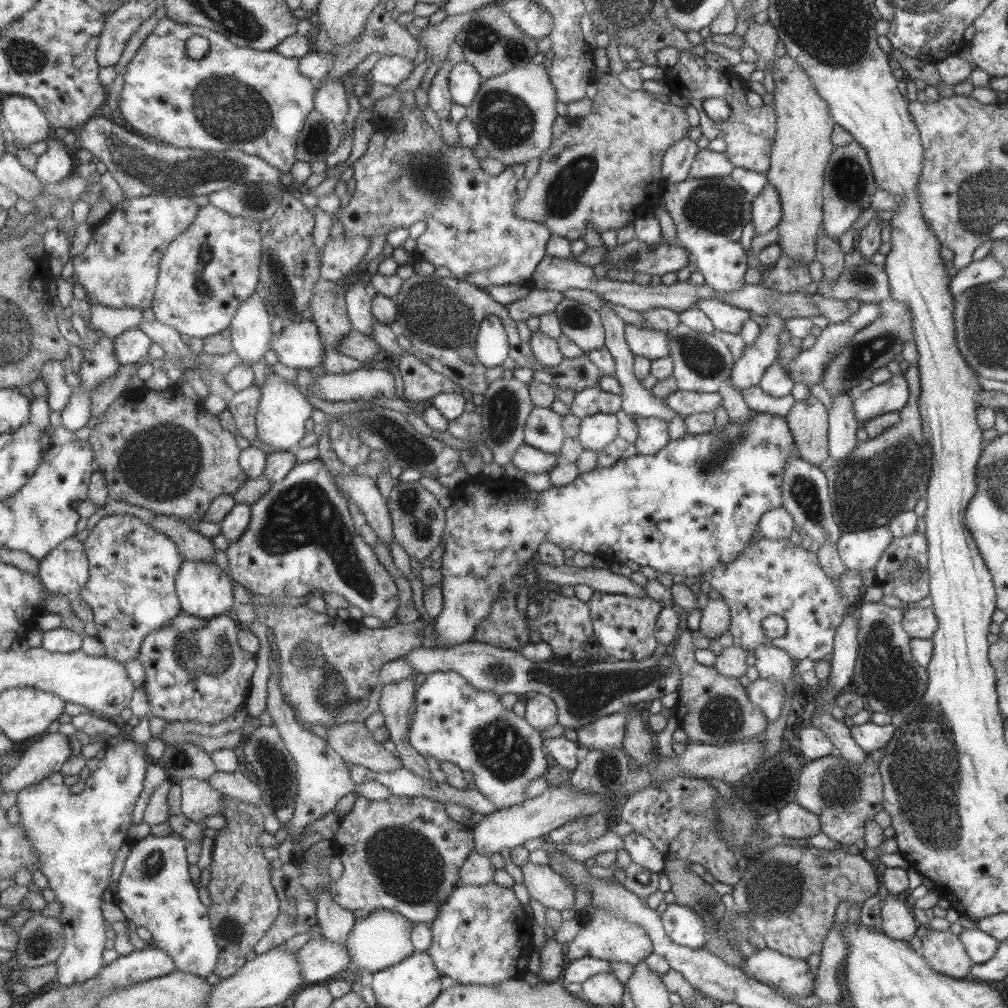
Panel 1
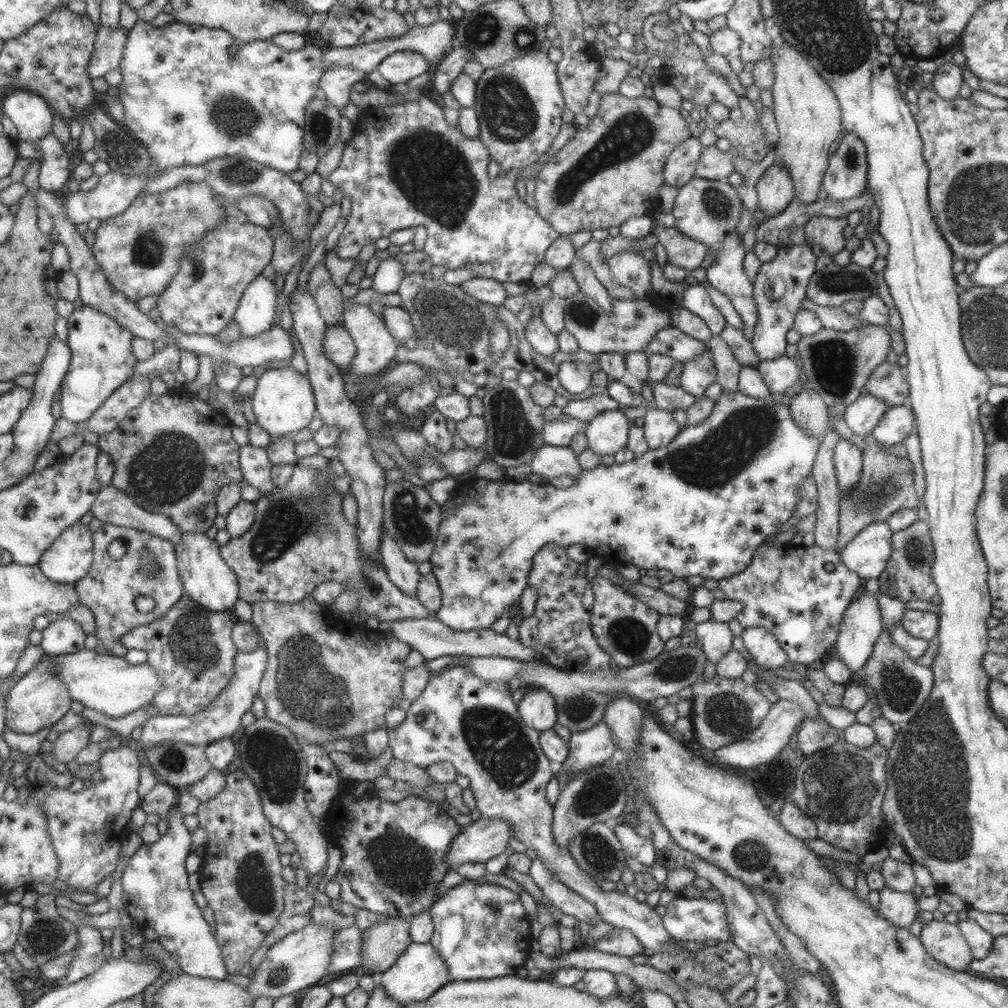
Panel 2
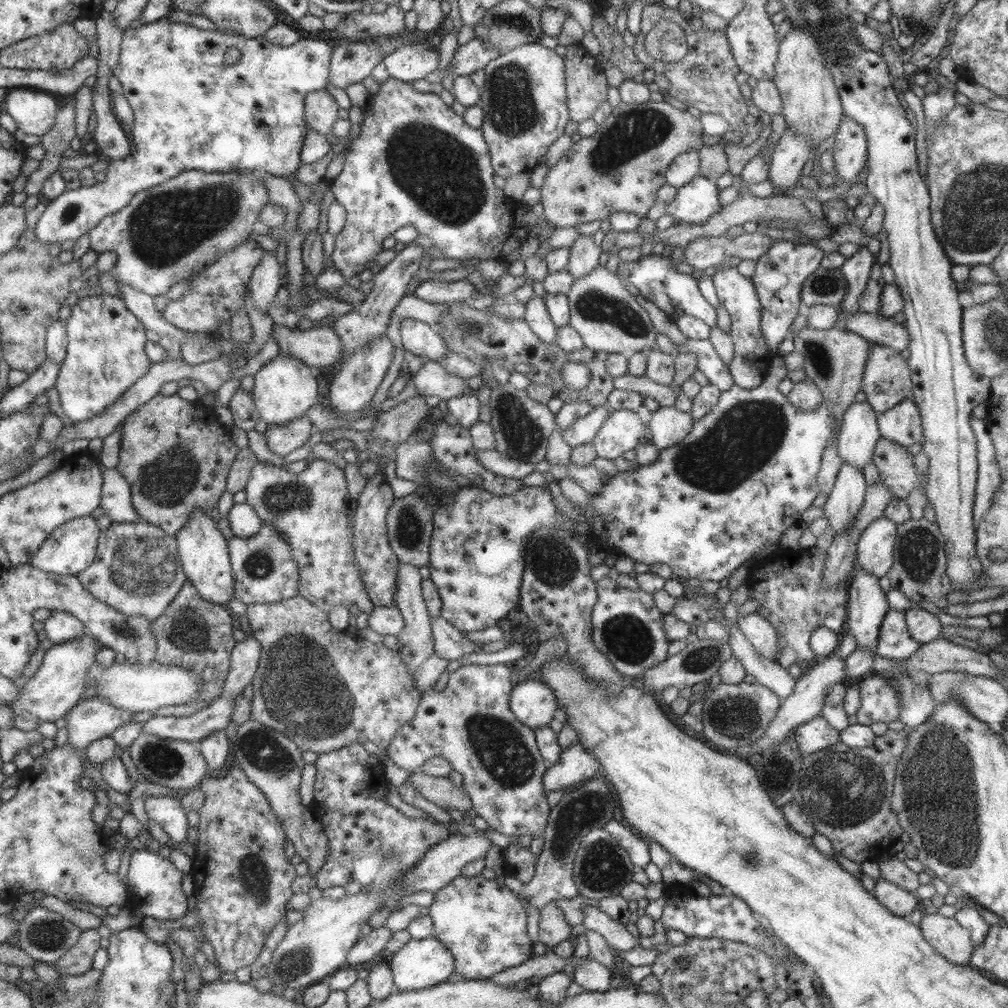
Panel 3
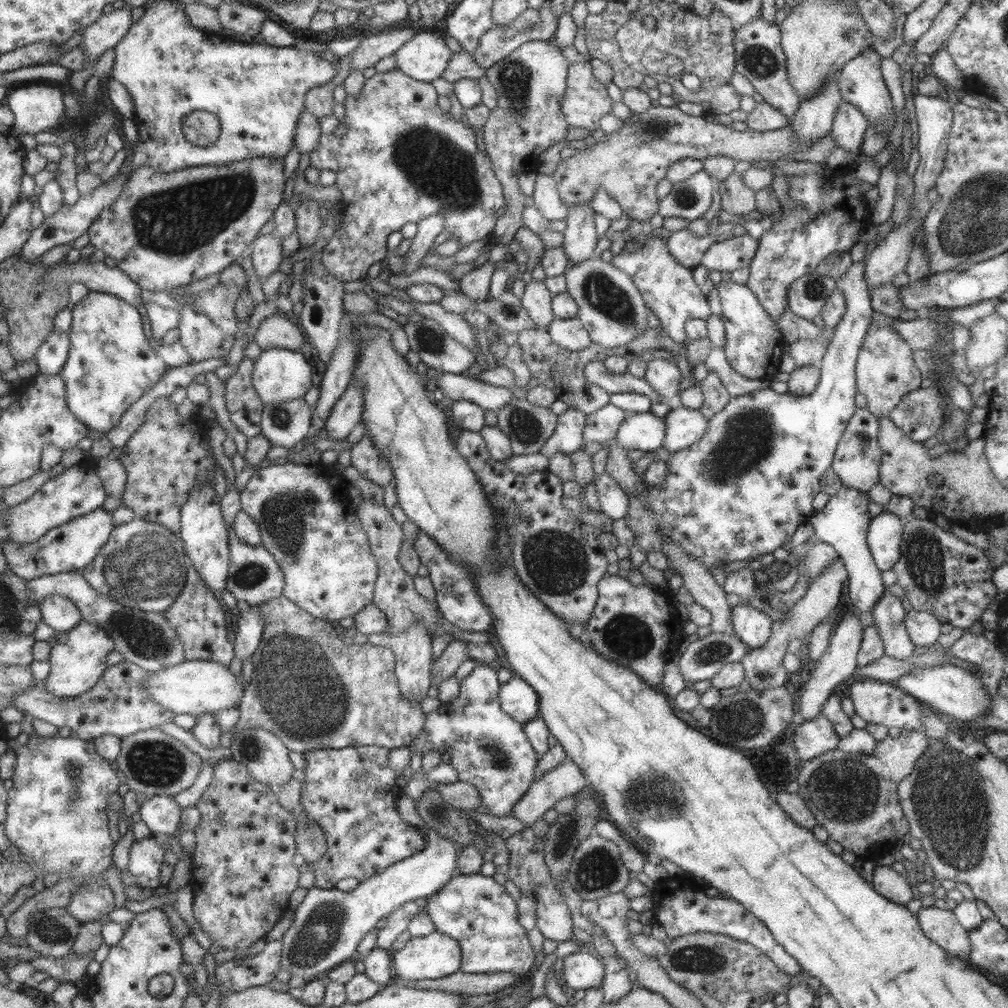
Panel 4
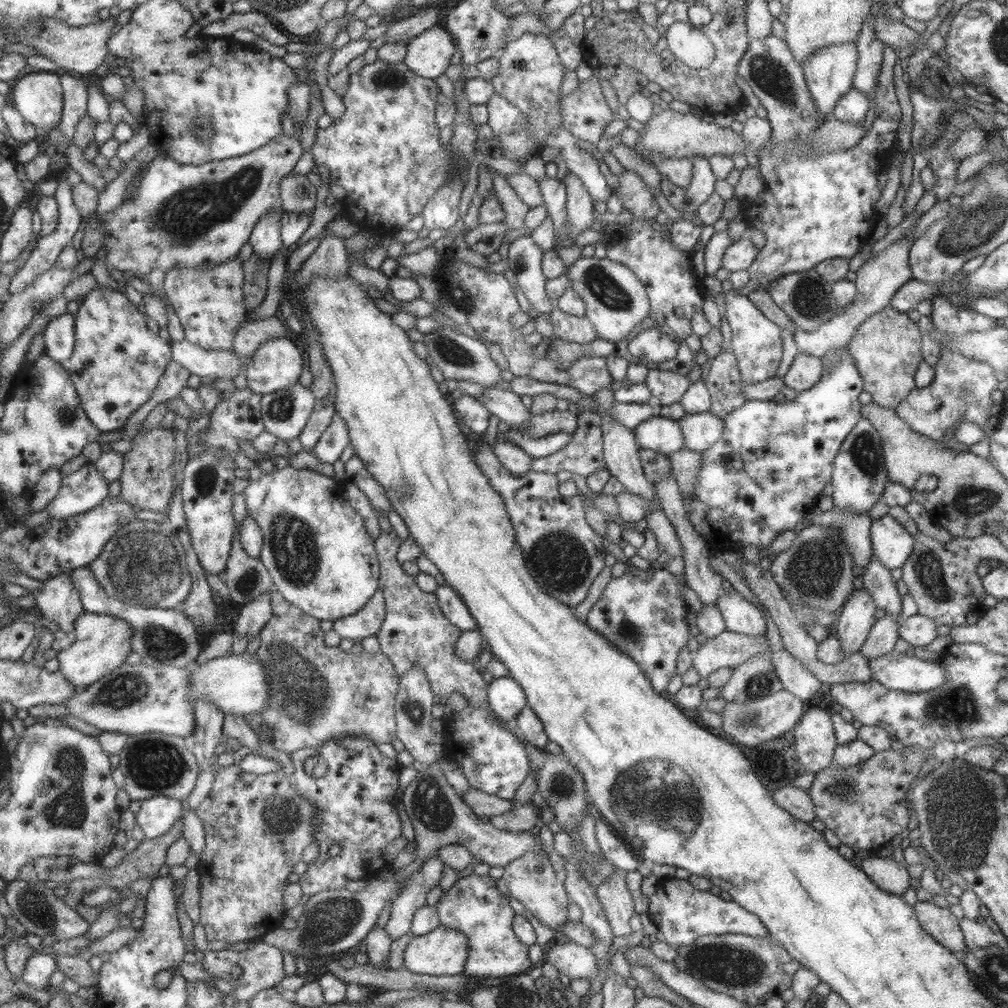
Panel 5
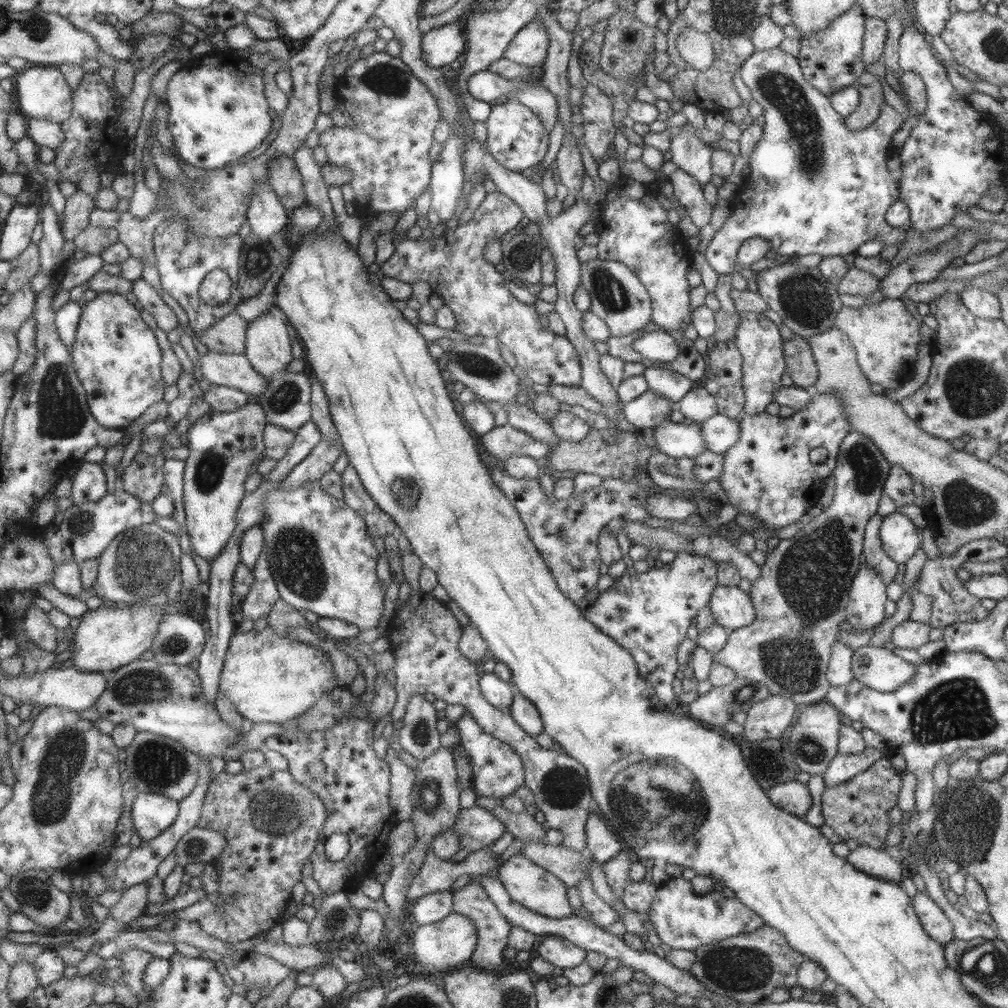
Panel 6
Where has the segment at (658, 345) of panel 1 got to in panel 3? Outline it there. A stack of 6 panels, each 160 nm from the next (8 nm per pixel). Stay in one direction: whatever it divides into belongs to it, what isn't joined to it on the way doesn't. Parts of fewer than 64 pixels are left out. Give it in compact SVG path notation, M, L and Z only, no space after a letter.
M687 338L685 344L676 345L678 352L693 354L697 360L697 369L716 386L720 392L725 392L734 385L734 380L728 372L728 366L723 364L713 349L711 341L707 339Z

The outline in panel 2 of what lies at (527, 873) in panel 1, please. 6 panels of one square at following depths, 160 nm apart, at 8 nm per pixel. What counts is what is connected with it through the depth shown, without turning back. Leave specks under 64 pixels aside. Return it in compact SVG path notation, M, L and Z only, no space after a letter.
M535 857L530 864L528 875L543 893L542 902L553 905L565 914L574 916L578 922L599 922L595 905L569 890L555 875Z

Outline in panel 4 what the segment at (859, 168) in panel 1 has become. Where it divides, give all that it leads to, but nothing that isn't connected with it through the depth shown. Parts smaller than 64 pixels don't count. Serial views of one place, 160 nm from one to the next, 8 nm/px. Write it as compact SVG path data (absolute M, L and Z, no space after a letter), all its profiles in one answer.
M840 102L832 121L831 132L839 148L856 156L861 153L859 146L869 124L866 116L851 103Z

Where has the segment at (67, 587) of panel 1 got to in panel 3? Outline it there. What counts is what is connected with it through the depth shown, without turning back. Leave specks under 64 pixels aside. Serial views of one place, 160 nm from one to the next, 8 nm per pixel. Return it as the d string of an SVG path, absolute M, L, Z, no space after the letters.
M91 515L66 520L47 535L39 548L32 553L28 563L43 572L56 575L76 575L85 570L96 555L100 530L95 520Z

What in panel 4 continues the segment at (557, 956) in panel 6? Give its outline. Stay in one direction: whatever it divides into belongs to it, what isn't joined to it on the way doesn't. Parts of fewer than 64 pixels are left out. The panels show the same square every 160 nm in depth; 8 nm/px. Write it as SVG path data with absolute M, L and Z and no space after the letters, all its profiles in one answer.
M576 951L562 958L565 985L573 991L597 988L603 980L603 963L591 951Z

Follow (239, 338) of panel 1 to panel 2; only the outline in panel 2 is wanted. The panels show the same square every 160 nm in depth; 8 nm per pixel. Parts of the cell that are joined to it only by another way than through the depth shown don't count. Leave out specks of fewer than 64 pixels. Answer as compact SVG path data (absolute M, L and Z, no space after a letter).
M268 271L253 278L234 312L241 337L251 338L269 330L274 320L277 290Z

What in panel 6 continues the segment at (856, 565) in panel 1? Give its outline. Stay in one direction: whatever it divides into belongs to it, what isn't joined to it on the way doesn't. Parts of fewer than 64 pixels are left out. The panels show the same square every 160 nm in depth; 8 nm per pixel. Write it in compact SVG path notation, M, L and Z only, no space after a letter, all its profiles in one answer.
M899 511L882 517L879 538L884 553L897 564L905 563L920 548L916 526Z

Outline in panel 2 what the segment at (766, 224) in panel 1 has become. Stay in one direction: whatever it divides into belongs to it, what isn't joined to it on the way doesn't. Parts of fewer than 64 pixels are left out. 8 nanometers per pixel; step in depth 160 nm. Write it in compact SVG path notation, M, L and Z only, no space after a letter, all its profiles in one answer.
M777 159L765 169L754 185L758 196L759 212L765 214L765 218L777 216L794 198L794 188L787 169Z

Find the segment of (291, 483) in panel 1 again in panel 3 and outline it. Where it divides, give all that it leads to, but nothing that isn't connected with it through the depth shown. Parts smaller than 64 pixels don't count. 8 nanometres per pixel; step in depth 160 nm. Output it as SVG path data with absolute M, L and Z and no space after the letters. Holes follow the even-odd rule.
M262 524L249 538L234 536L227 540L235 597L245 605L279 602L296 595L298 570L291 558L290 546L270 526ZM430 616L434 654L445 660L457 660L465 654L478 652L473 641L469 641L463 632L451 626L443 617Z

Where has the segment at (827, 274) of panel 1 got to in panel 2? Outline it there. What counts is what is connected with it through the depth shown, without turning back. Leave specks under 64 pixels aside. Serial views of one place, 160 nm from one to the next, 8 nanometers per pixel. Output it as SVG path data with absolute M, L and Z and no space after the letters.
M815 214L805 224L803 231L806 239L811 240L811 244L819 246L823 254L829 254L833 258L845 247L846 241L842 232L846 226L846 216L829 218Z

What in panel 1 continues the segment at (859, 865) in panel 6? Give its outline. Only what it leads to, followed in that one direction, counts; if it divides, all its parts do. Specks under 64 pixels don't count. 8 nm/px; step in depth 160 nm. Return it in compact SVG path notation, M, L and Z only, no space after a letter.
M889 892L880 902L880 917L882 931L895 940L909 941L919 926L907 902Z

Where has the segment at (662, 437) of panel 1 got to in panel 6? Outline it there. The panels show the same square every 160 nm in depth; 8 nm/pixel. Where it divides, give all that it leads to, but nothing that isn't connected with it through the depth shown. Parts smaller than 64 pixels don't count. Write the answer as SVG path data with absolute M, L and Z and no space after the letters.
M717 413L699 424L708 450L724 454L731 448L739 440L739 421L739 418L729 418Z

